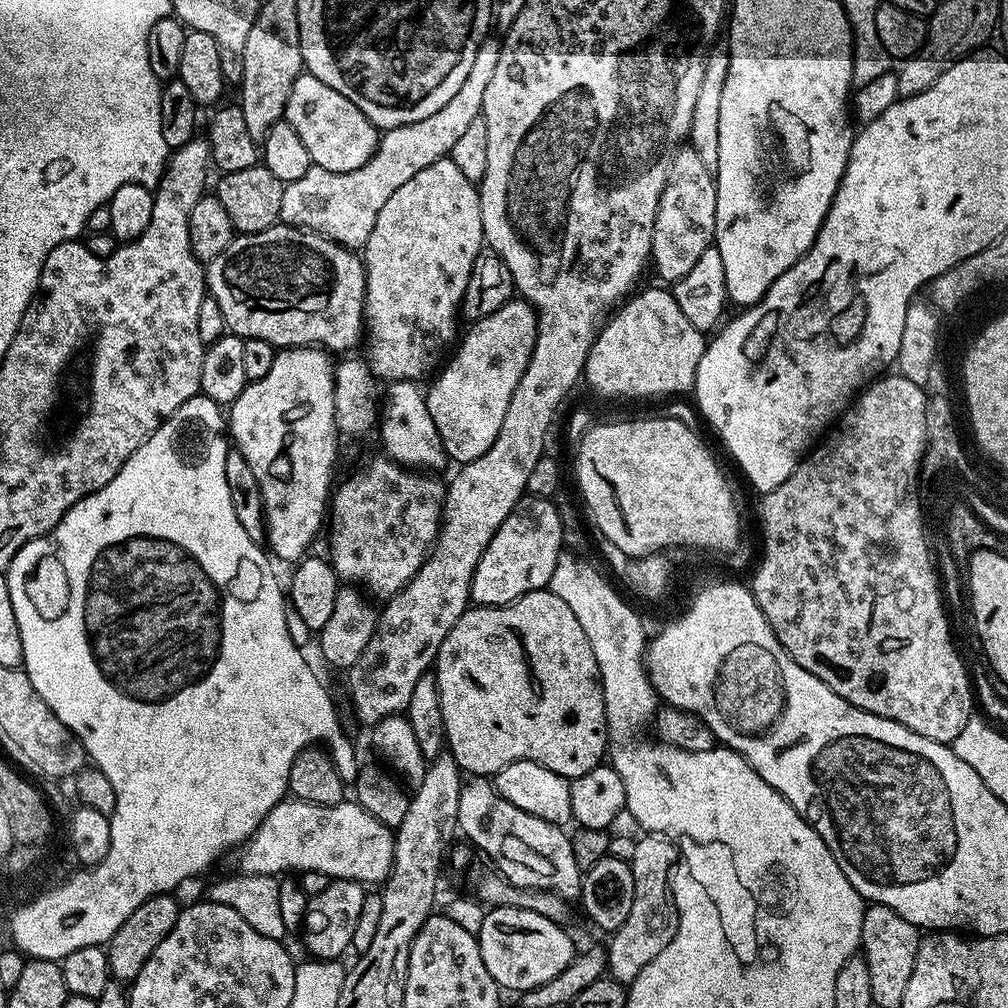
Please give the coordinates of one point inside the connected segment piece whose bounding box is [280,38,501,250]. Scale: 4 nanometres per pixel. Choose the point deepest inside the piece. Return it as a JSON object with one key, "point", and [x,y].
{"point":[342,206]}

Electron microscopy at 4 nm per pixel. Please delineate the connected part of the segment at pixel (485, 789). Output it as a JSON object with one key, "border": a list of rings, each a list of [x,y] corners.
{"border":[[[472,778],[461,787],[456,826],[459,835],[465,836],[473,849],[481,848],[496,863],[495,871],[514,886],[531,888],[533,892],[553,892],[569,902],[579,897],[582,869],[574,862],[569,833],[559,824],[534,818],[534,814],[510,806],[506,798],[496,793],[491,779]]]}

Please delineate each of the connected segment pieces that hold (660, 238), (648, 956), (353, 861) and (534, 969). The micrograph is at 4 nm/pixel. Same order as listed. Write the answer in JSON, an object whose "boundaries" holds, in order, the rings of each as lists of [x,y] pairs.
{"boundaries":[[[[681,146],[672,155],[670,174],[666,174],[666,186],[662,186],[662,198],[658,198],[658,210],[654,214],[650,268],[668,286],[683,278],[698,263],[698,258],[702,258],[702,253],[713,247],[716,238],[716,177],[706,170],[700,151],[695,147],[688,147]]],[[[657,832],[641,835],[630,863],[634,874],[634,903],[630,905],[626,922],[611,933],[609,940],[612,941],[606,944],[609,977],[625,986],[631,985],[645,966],[670,946],[678,930],[678,910],[672,897],[672,873],[678,863],[676,843]]],[[[285,798],[279,804],[275,804],[270,810],[270,814],[266,814],[266,818],[258,826],[258,830],[246,843],[239,849],[240,868],[239,871],[244,874],[266,874],[267,876],[279,877],[281,874],[299,874],[301,872],[309,872],[310,870],[318,870],[322,874],[326,874],[332,880],[356,880],[359,884],[371,886],[371,884],[379,885],[387,880],[388,875],[392,872],[392,861],[396,858],[396,837],[393,829],[384,825],[374,815],[370,814],[357,802],[345,802],[335,804],[334,806],[318,806],[310,802],[302,802],[295,798]]],[[[489,907],[484,913],[478,939],[482,962],[486,962],[490,978],[494,978],[501,989],[508,991],[509,988],[515,994],[529,992],[534,986],[542,986],[542,982],[550,982],[550,978],[558,978],[578,952],[571,938],[560,928],[563,927],[557,921],[534,914],[534,910]]]]}

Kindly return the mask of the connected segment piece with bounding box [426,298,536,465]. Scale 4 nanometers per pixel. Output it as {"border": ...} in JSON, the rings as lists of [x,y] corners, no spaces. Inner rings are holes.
{"border":[[[513,298],[469,328],[472,329],[465,336],[463,333],[458,347],[431,381],[433,384],[426,388],[430,418],[434,418],[434,426],[438,426],[449,461],[457,465],[482,458],[482,454],[494,446],[514,386],[518,386],[532,357],[536,341],[536,309],[523,298]]]}

